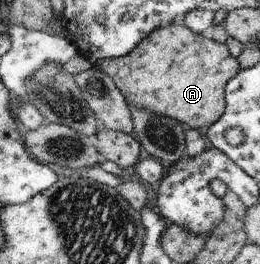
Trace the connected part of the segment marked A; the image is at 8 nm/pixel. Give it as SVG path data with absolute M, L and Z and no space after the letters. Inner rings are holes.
M179 21L170 22L148 33L130 53L118 59L99 60L95 68L112 79L112 83L122 94L128 107L156 113L160 117L169 117L180 122L186 129L203 132L224 113L224 87L233 75L239 71L238 61L230 56L225 44L216 43L196 35Z

